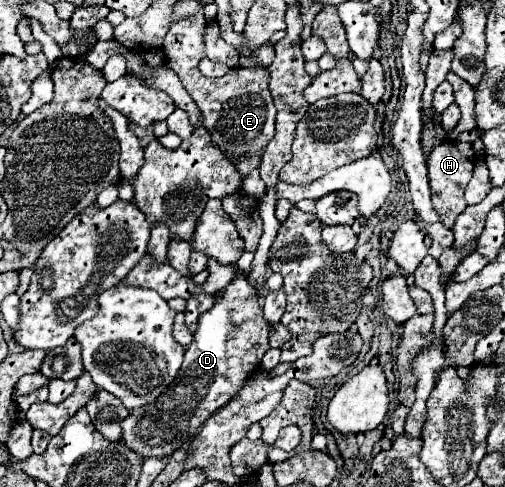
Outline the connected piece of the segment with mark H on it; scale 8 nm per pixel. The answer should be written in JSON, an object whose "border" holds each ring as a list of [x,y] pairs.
{"border":[[[445,140],[443,144],[435,146],[429,154],[427,170],[429,170],[429,184],[431,184],[431,202],[433,202],[433,210],[441,216],[441,222],[447,228],[453,228],[455,216],[459,216],[459,212],[463,212],[463,208],[467,206],[463,192],[465,192],[467,182],[471,180],[473,164],[475,164],[475,152],[471,144],[465,144],[459,140],[455,142]]]}

